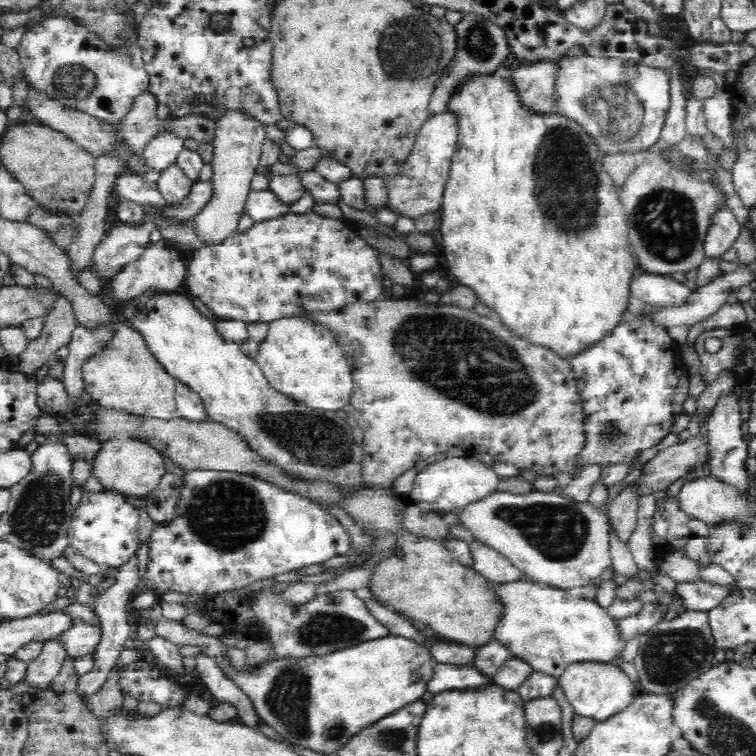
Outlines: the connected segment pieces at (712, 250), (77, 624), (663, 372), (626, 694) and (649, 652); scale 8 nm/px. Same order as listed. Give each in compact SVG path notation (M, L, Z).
M729 208L722 209L708 229L704 243L705 256L721 259L720 256L736 244L741 230L742 224L738 223L732 211Z
M76 619L68 632L64 634L64 643L66 643L69 655L84 656L85 654L93 654L95 648L104 638L102 626L92 626L82 619Z
M626 310L610 335L570 362L576 389L582 399L584 433L582 450L574 456L574 466L570 470L573 479L586 466L601 466L603 469L622 465L632 468L638 463L640 452L660 444L660 440L671 433L676 418L684 414L684 401L690 396L690 374L682 359L681 344L670 337L668 326L655 321L655 314L646 310L632 314Z
M614 662L574 663L559 676L558 687L564 693L574 714L597 722L608 720L614 714L622 712L634 700L636 694L634 682Z
M686 610L675 619L662 621L643 635L640 636L640 646L633 663L639 682L649 693L668 696L690 682L690 679L706 672L721 655L710 627L708 610Z

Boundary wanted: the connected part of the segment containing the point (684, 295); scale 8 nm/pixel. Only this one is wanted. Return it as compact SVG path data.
M639 272L631 282L630 294L632 297L641 299L645 303L659 305L665 308L666 306L682 306L687 302L690 302L690 296L696 294L696 289L697 288L692 289L692 287L688 286L686 282L681 283L676 281L671 275L655 275Z

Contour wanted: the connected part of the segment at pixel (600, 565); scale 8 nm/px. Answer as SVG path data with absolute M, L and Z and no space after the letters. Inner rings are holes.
M501 491L492 492L477 502L458 506L450 511L458 516L458 524L470 530L476 541L482 542L507 557L522 574L537 580L544 586L577 592L583 585L591 583L608 568L614 568L612 561L612 533L609 520L609 506L614 492L608 494L607 502L600 507L586 503L576 503L568 496L558 496L551 492L533 491L527 494L511 494Z

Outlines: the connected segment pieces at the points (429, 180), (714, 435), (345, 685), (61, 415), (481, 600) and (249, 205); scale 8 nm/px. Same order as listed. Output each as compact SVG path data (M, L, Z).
M455 110L431 112L423 122L417 134L414 149L403 170L403 176L389 182L391 205L397 214L417 219L428 212L435 212L441 207L443 192L451 169L452 158L457 146L459 118Z
M732 388L720 395L718 402L711 408L706 425L709 434L709 445L711 448L710 466L712 476L718 477L724 482L731 482L740 489L748 489L747 469L747 443L742 438L740 420L740 407L735 390Z
M129 607L130 618L136 622L133 625L152 626L157 636L164 638L174 645L198 646L200 650L216 662L222 676L234 681L240 690L243 690L252 701L258 716L263 724L274 728L286 740L300 747L310 748L314 752L334 753L338 746L342 746L352 734L366 728L368 724L384 718L402 706L422 699L429 682L432 680L435 663L427 645L418 644L408 638L398 637L394 634L370 642L362 642L360 646L351 646L346 650L336 650L324 655L312 654L310 656L282 656L272 661L264 662L255 669L235 668L229 659L229 643L219 636L208 636L200 630L184 626L182 621L169 620L162 616L158 622L150 622L149 610L135 610Z
M86 395L69 396L68 403L63 409L58 410L56 416L68 435L84 436L88 439L96 439L100 443L108 442L112 438L138 438L149 442L186 472L211 470L214 472L249 474L254 478L262 478L266 482L273 482L281 486L282 489L303 497L312 496L312 499L314 499L316 496L316 499L328 499L328 501L334 501L337 498L337 492L333 492L330 485L290 481L286 475L282 475L280 469L276 469L258 453L255 453L249 447L247 441L235 430L221 422L214 422L209 419L192 422L180 416L168 421L141 417L135 414L127 414L125 410L120 408L102 406L93 402L90 396Z
M405 530L397 533L399 539L395 553L381 562L371 577L369 587L372 597L406 614L405 617L411 621L420 620L425 625L429 625L435 633L445 638L445 641L450 640L451 643L466 645L473 649L490 643L496 636L498 624L506 608L503 598L495 589L498 584L452 558L442 541L430 537L420 538Z
M270 188L250 190L246 194L244 212L253 222L280 218L289 211L289 204L282 202Z

